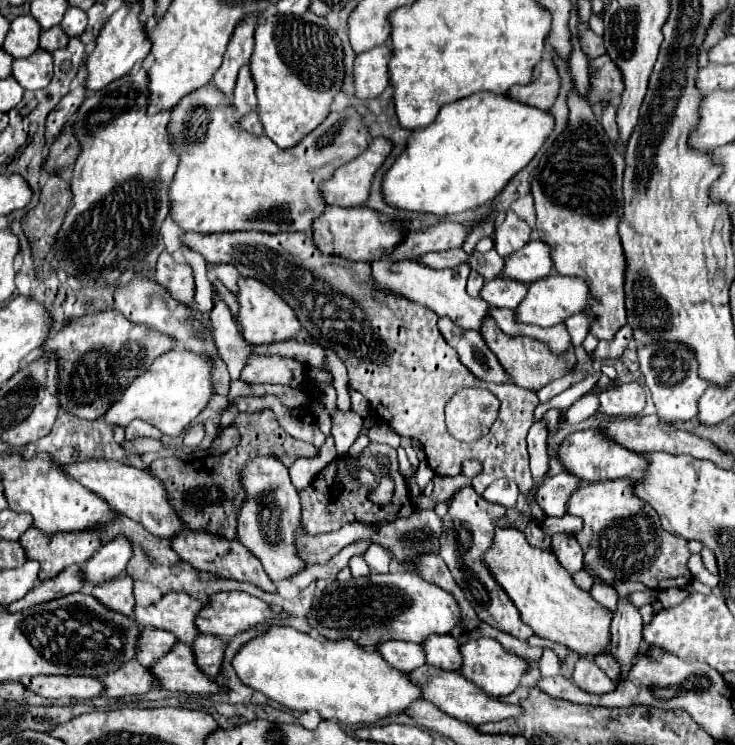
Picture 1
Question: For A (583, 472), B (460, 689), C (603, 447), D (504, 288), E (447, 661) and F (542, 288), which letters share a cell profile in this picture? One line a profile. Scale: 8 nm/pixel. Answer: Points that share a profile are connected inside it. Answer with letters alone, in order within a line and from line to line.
A C
B
D
E
F

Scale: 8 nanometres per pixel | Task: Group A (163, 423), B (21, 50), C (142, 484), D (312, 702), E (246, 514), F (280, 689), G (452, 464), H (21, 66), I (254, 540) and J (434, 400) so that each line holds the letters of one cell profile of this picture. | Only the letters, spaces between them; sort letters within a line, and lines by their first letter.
A
B
C
D F
E I
G J
H

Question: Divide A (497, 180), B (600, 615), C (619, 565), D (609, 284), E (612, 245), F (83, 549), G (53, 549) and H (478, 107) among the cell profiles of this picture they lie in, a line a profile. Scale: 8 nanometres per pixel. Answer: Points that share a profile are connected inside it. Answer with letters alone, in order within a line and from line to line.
A H
B
C
D E
F G

